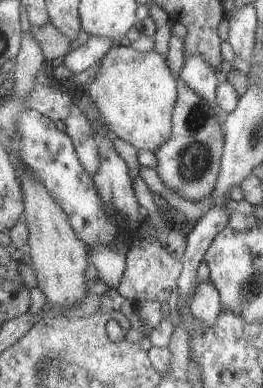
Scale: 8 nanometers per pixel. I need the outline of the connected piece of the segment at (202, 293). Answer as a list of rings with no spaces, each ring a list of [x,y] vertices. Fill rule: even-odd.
[[[210,279],[199,282],[191,306],[194,318],[213,326],[213,324],[217,324],[221,310],[221,294],[213,286],[213,282]]]

